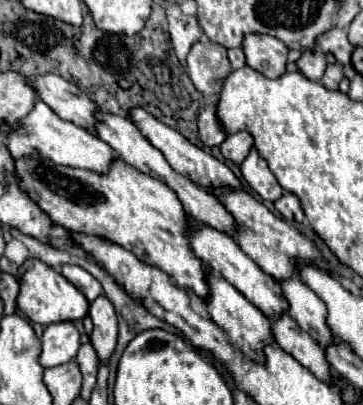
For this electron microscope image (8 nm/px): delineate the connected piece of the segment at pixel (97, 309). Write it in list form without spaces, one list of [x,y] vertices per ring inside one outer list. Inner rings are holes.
[[[98,296],[90,304],[88,316],[94,322],[94,332],[90,336],[92,346],[98,352],[100,362],[108,364],[108,358],[114,352],[116,338],[118,338],[118,318],[116,318],[116,310],[112,302],[108,300],[108,296]]]

